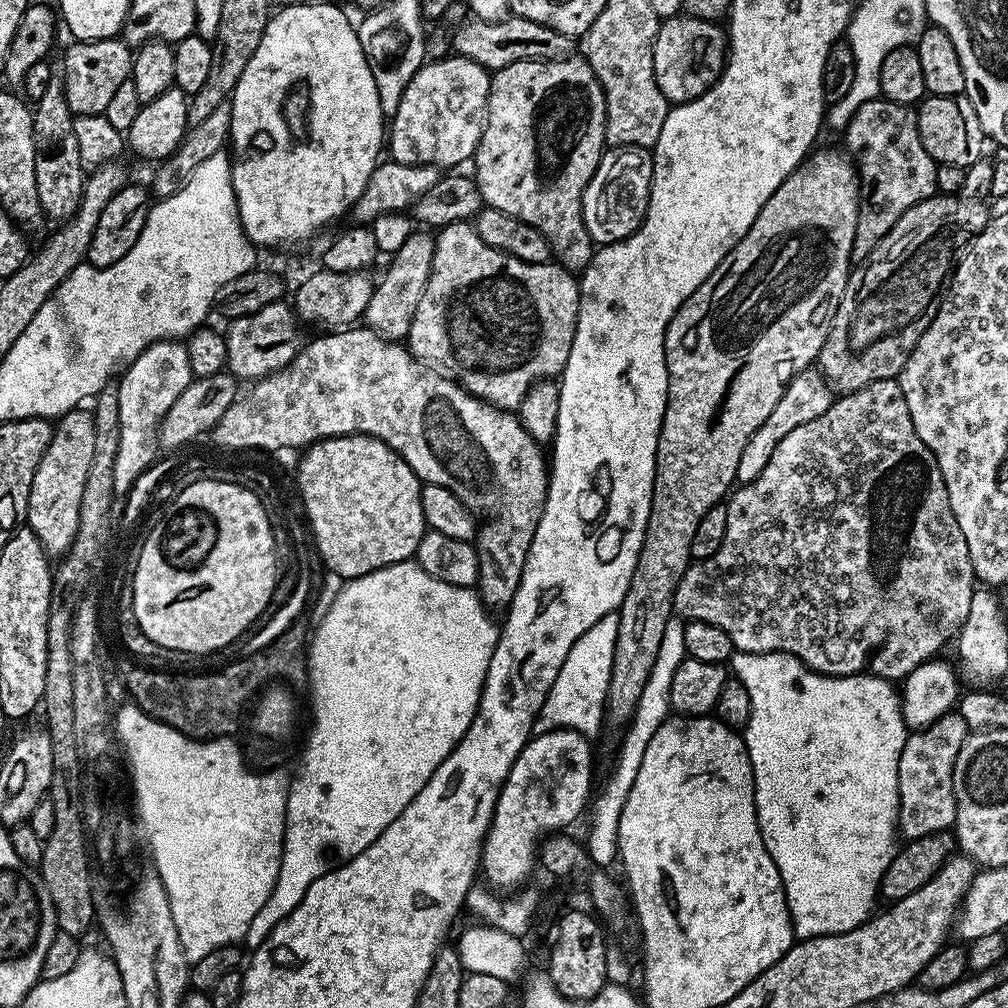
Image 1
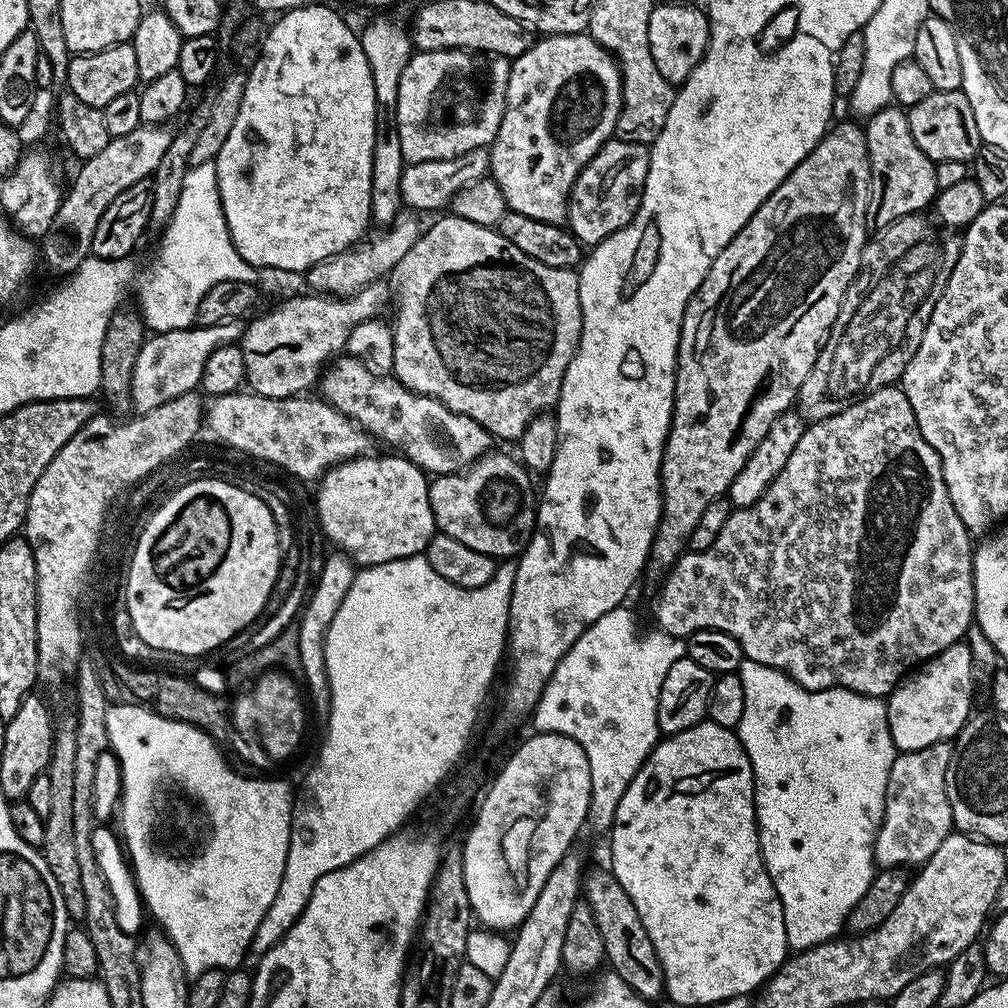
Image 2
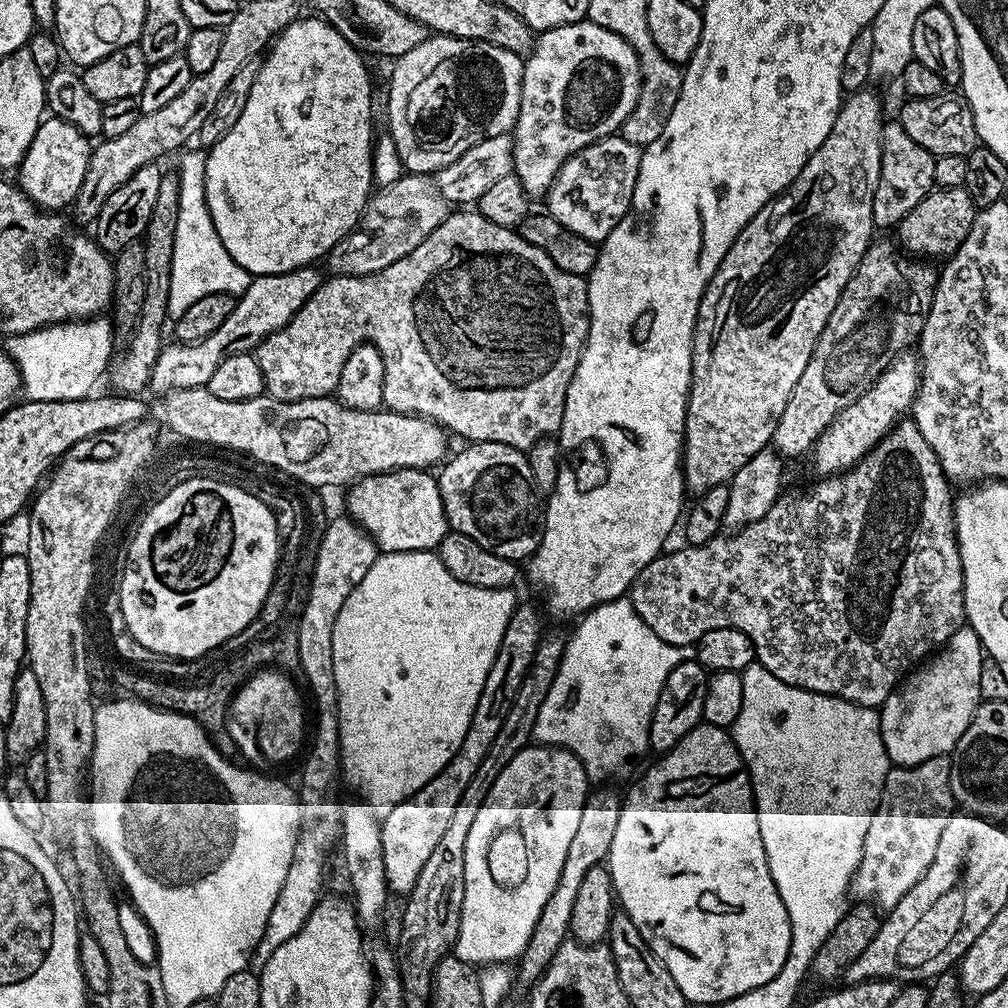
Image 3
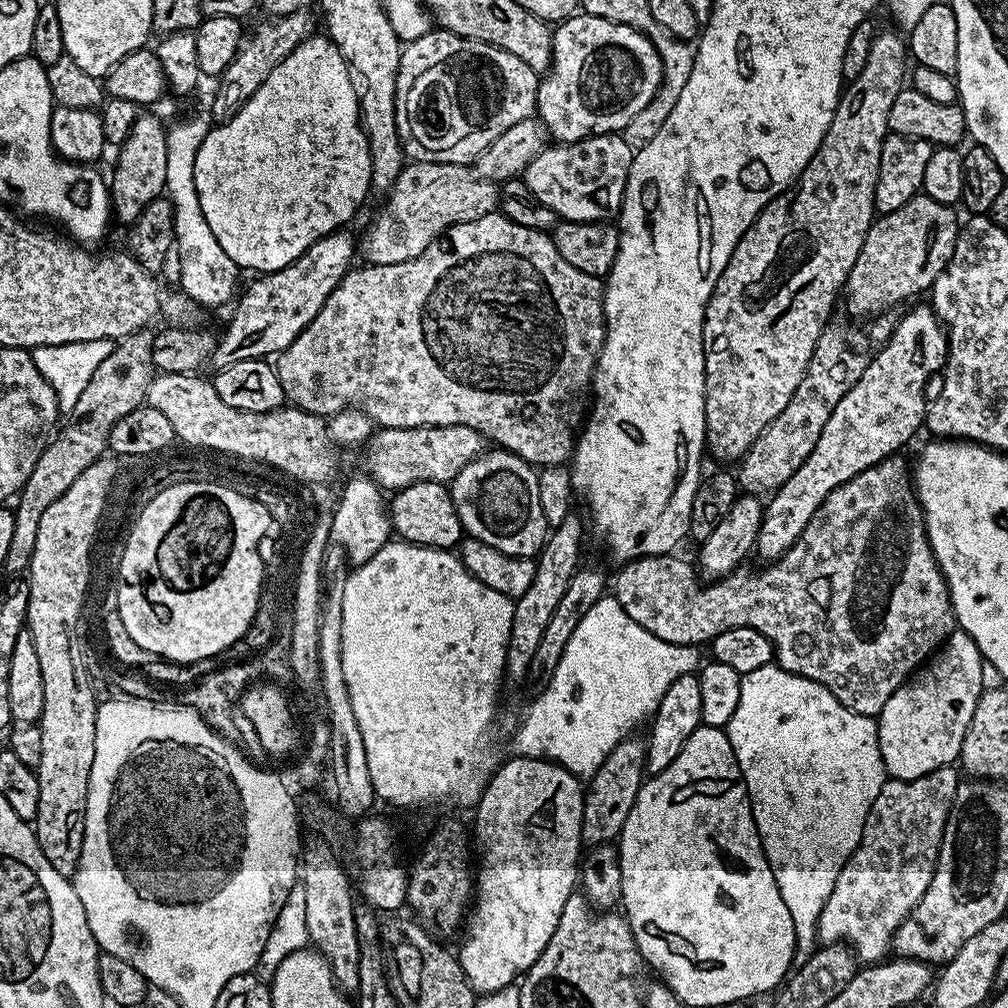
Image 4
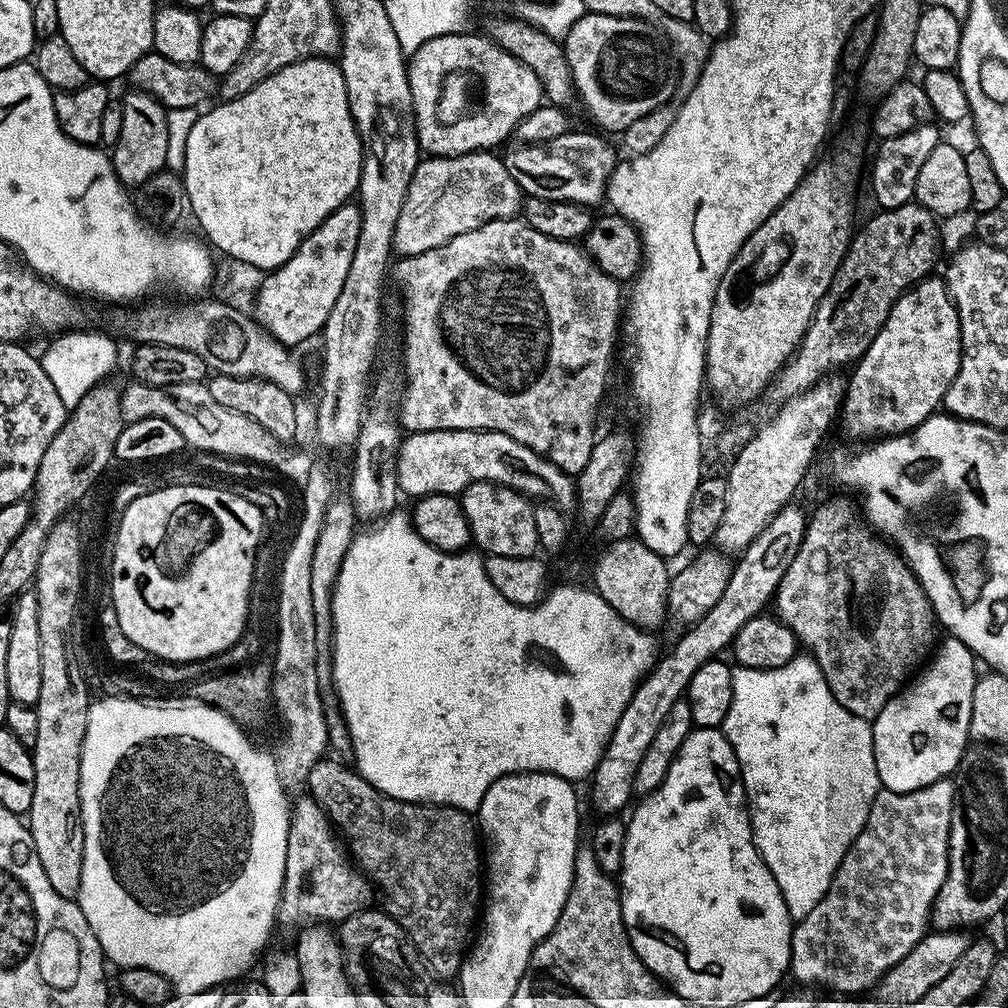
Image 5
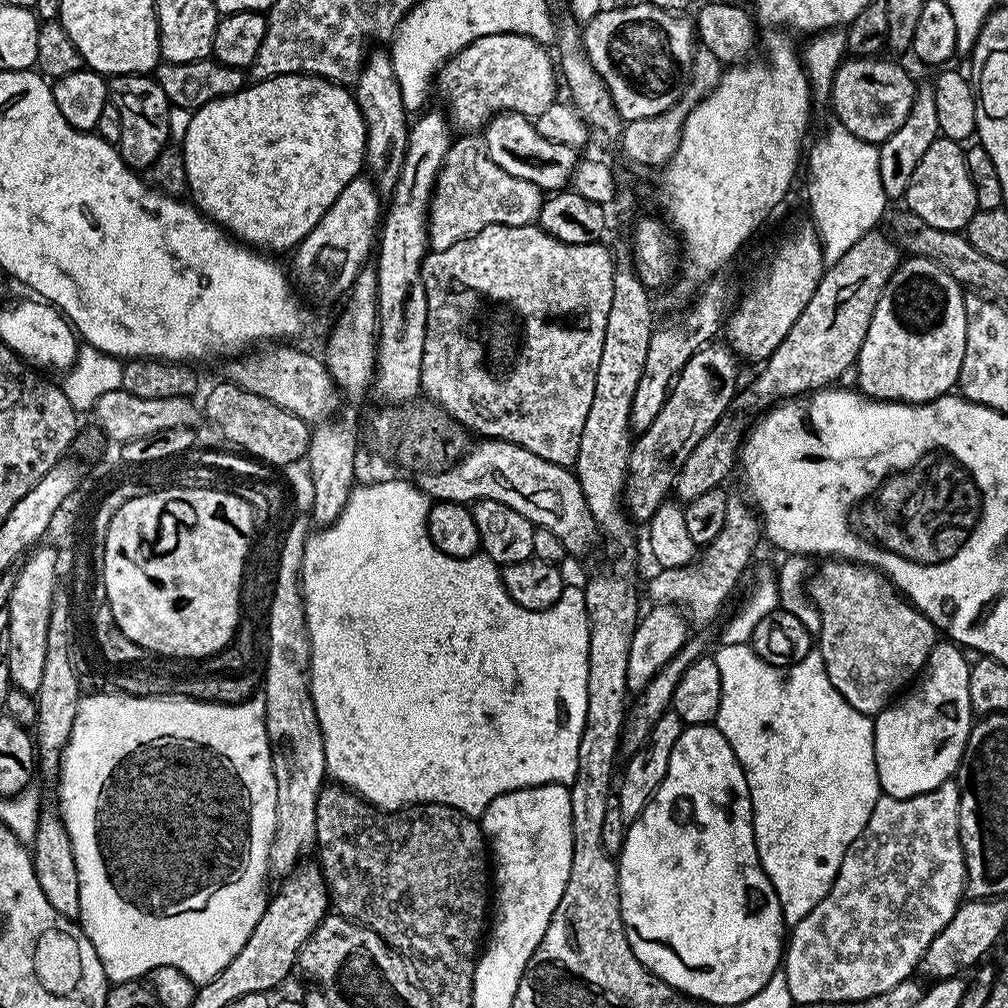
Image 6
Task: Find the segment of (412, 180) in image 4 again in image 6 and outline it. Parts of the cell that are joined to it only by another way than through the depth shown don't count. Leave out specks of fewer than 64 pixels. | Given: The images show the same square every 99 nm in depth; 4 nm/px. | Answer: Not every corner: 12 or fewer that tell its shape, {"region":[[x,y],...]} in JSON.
{"region":[[453,139],[428,203],[431,251],[522,226],[545,193]]}

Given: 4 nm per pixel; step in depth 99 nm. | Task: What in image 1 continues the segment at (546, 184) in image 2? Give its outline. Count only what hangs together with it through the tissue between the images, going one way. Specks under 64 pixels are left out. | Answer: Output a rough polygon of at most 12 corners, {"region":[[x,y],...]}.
{"region":[[583,55],[495,69],[487,207],[573,274],[606,102]]}

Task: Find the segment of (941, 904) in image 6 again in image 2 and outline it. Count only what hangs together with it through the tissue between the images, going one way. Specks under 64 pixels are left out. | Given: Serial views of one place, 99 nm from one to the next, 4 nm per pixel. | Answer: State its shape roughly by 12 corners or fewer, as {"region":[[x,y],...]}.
{"region":[[952,744],[900,752],[872,859],[919,866],[952,835]]}

